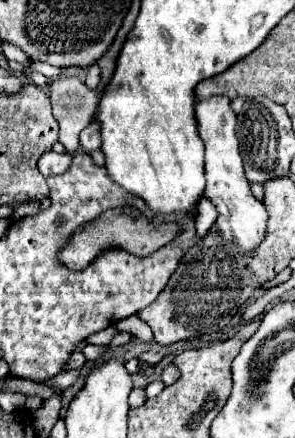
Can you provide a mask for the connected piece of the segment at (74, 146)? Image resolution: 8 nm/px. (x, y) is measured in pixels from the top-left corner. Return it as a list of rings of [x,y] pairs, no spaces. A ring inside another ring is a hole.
[[[60,76],[50,84],[54,118],[60,124],[60,142],[66,152],[78,150],[78,134],[94,120],[98,94],[76,76]]]

